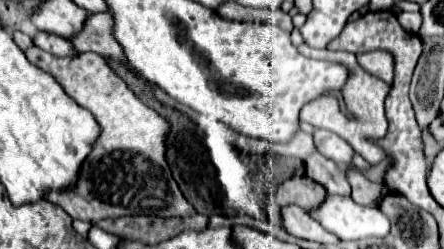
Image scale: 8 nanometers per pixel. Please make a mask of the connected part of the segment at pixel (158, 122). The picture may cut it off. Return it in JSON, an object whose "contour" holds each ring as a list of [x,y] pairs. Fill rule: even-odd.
{"contour":[[[31,46],[25,56],[41,70],[49,72],[63,90],[83,108],[87,108],[103,128],[95,150],[83,162],[79,186],[67,194],[51,194],[49,202],[59,204],[71,218],[97,222],[121,216],[193,216],[193,206],[183,198],[165,160],[165,138],[171,128],[167,118],[143,104],[117,72],[99,54],[83,52],[75,58],[55,58],[45,50]]]}

